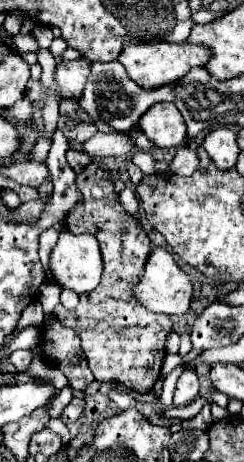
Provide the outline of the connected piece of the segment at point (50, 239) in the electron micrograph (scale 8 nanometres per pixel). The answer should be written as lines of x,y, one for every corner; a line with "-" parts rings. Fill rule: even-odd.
48,227
42,231
42,235
40,235
40,259
42,259
42,265
46,269
48,279
52,279
52,275
48,271
48,257
50,257
50,251
52,251
56,241
58,241
58,231
54,231
54,227

